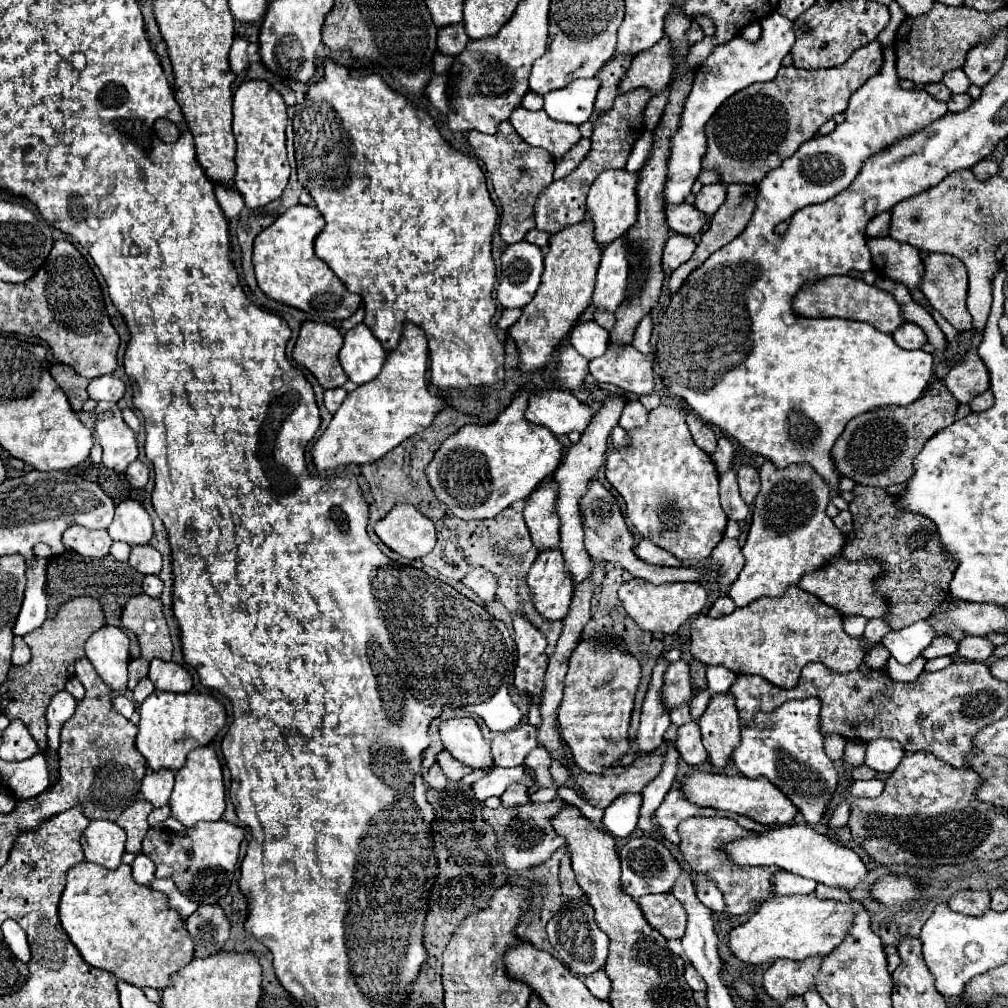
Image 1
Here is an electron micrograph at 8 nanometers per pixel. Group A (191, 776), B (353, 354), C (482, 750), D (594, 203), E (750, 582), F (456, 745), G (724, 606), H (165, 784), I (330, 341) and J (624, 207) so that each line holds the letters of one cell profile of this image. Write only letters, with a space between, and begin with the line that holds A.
A
B
C F
D J
E
G
H
I

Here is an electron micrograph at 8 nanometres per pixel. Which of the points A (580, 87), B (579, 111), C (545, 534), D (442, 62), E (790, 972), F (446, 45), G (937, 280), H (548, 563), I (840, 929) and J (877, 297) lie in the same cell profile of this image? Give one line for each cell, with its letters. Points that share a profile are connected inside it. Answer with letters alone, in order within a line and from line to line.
A B
C
D
E
F
G
H
I
J

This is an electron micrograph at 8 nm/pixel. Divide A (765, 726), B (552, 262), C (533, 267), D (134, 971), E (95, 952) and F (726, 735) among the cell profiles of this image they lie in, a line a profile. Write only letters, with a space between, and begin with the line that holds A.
A
B
C
D E
F

